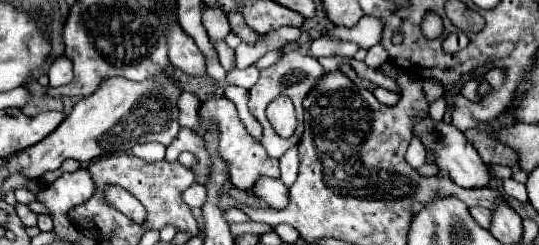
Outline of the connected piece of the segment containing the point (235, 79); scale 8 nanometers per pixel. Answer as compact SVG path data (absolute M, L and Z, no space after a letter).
M247 67L247 69L243 69L243 71L233 69L233 71L227 75L227 79L221 81L219 85L225 87L225 85L229 83L229 85L237 85L237 87L251 89L251 87L257 83L257 79L259 79L259 69L257 69L257 67Z

